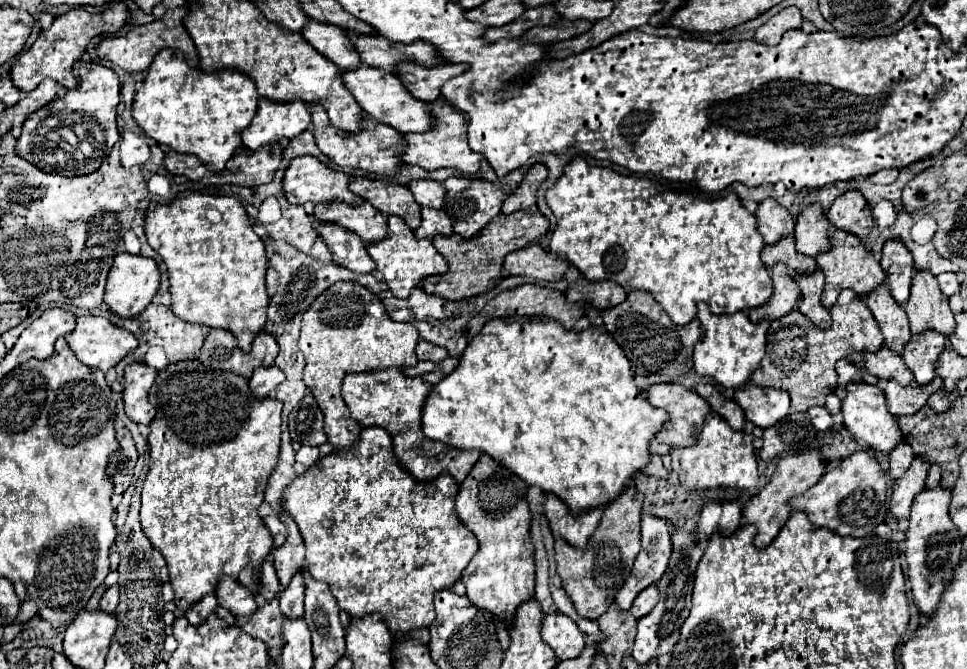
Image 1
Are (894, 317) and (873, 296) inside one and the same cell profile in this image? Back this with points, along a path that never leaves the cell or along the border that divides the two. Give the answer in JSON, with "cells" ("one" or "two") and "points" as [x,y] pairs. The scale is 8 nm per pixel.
{"cells":"one","points":[[873,305]]}

